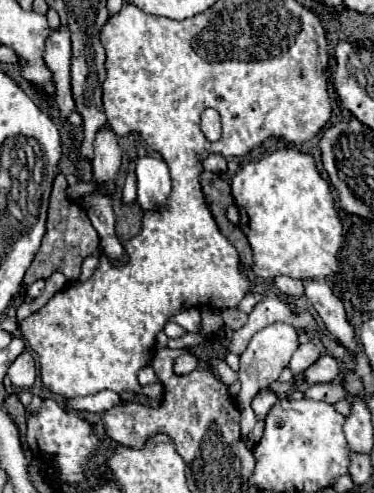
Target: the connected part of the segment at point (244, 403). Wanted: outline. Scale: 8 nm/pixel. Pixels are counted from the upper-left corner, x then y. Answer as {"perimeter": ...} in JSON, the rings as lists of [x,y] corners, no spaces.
{"perimeter":[[[273,323],[267,325],[265,329],[257,331],[253,339],[249,341],[247,349],[241,355],[241,367],[239,367],[239,381],[241,381],[241,393],[239,393],[239,411],[241,411],[241,435],[245,445],[253,451],[255,441],[253,441],[253,427],[255,427],[255,413],[249,413],[249,395],[255,395],[257,389],[271,385],[273,381],[279,379],[281,371],[289,365],[291,355],[299,347],[299,333],[293,325],[287,323]]]}

